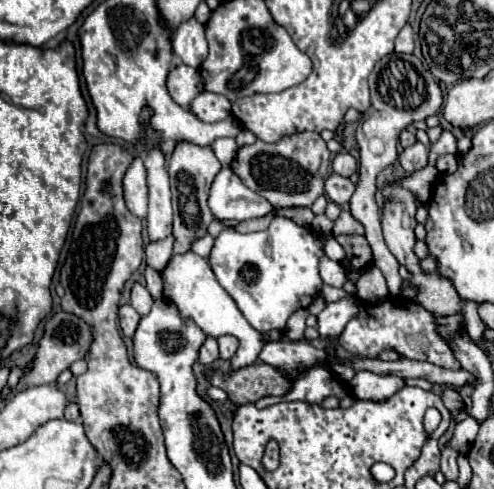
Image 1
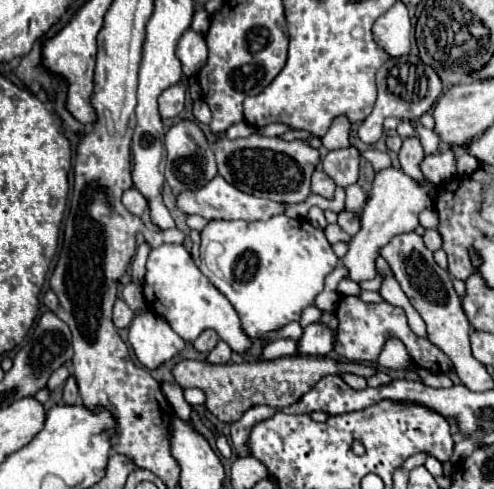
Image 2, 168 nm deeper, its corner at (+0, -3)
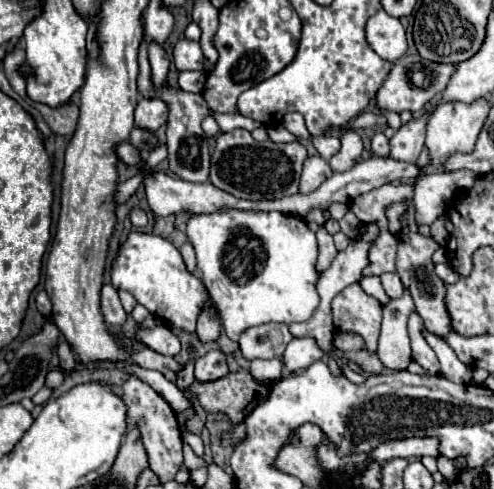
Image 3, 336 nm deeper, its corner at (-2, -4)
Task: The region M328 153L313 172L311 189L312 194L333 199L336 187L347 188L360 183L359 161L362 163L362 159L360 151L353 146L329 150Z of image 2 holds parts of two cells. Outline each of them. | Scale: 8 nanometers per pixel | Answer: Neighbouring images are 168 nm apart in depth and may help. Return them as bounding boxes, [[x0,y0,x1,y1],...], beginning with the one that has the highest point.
[[320,146,362,187],[311,167,338,199]]

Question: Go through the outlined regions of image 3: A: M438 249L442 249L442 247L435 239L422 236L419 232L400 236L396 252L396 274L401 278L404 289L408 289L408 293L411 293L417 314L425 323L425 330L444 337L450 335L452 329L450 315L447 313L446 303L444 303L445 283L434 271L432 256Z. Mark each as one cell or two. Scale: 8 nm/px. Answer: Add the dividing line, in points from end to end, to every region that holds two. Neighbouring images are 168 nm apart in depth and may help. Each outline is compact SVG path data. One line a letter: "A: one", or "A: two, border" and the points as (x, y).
A: one

